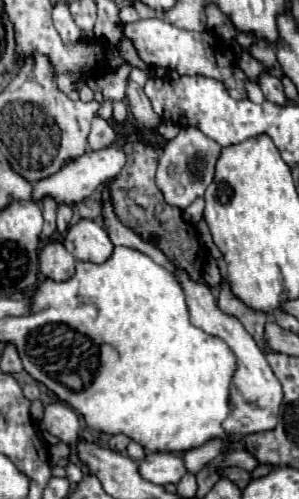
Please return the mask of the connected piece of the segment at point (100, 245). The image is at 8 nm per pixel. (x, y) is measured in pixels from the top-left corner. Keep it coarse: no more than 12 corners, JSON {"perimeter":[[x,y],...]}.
{"perimeter":[[90,219],[68,227],[64,247],[78,261],[104,263],[114,249]]}

